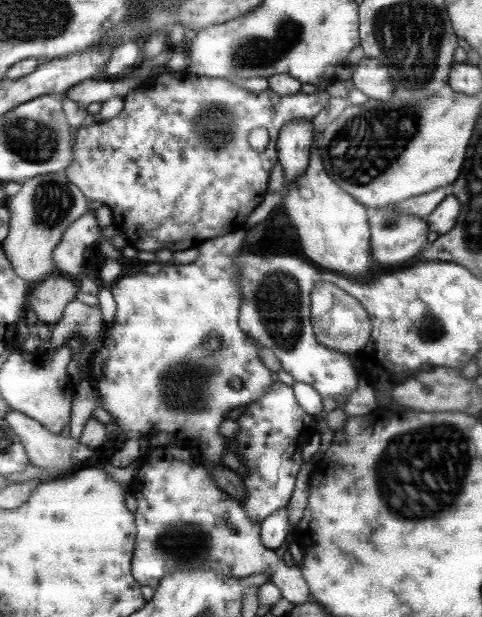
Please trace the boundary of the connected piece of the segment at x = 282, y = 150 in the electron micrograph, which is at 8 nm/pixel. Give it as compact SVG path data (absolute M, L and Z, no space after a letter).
M290 119L279 130L278 157L284 167L285 188L308 166L314 138L313 122L306 119Z

